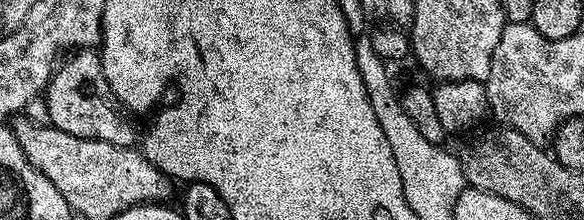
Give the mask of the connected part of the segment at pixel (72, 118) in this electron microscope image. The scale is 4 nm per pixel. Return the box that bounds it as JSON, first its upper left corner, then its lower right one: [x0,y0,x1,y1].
[43,49,139,146]

